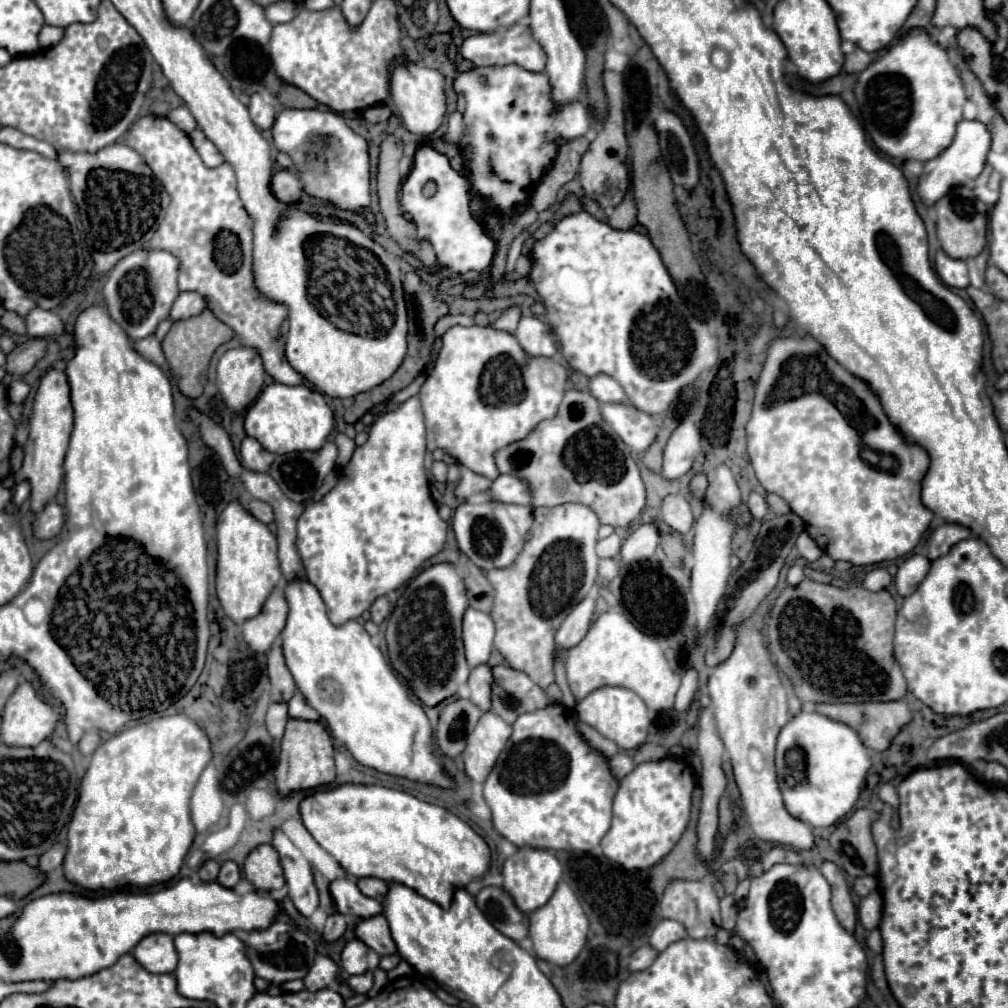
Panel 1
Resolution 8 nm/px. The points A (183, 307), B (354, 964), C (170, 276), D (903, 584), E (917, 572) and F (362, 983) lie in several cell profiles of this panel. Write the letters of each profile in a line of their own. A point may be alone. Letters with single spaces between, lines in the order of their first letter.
A
B
C
D E
F

